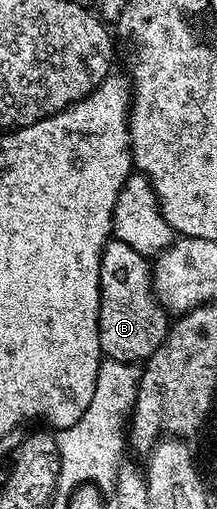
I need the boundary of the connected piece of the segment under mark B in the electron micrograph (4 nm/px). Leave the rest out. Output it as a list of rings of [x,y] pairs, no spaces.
[[[111,239],[102,252],[100,269],[100,347],[112,361],[144,363],[164,343],[168,332],[167,310],[154,296],[152,265],[141,253],[132,251],[128,243]]]

